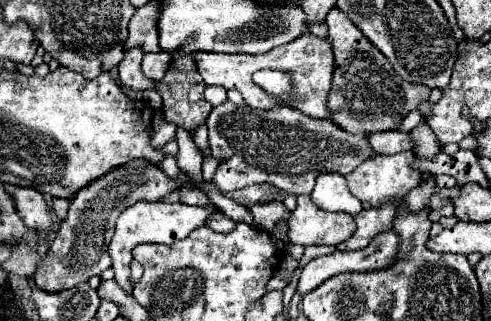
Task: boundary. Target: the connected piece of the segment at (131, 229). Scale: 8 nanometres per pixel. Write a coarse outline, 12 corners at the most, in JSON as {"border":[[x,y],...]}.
{"border":[[149,203],[117,219],[109,255],[115,281],[133,293],[131,251],[173,243],[215,207]]}

